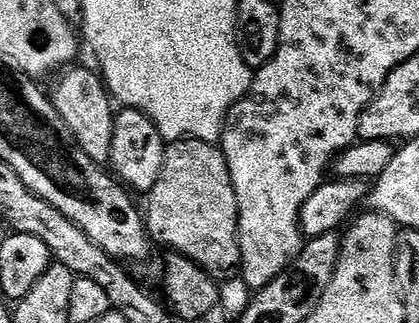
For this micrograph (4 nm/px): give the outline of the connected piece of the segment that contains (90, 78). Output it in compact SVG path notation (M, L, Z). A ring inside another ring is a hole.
M67 68L58 75L59 83L49 97L54 102L61 120L71 129L71 135L77 144L89 156L89 160L100 164L110 163L111 141L113 140L113 99L100 75L94 69L75 70ZM95 73L95 74L94 74Z

